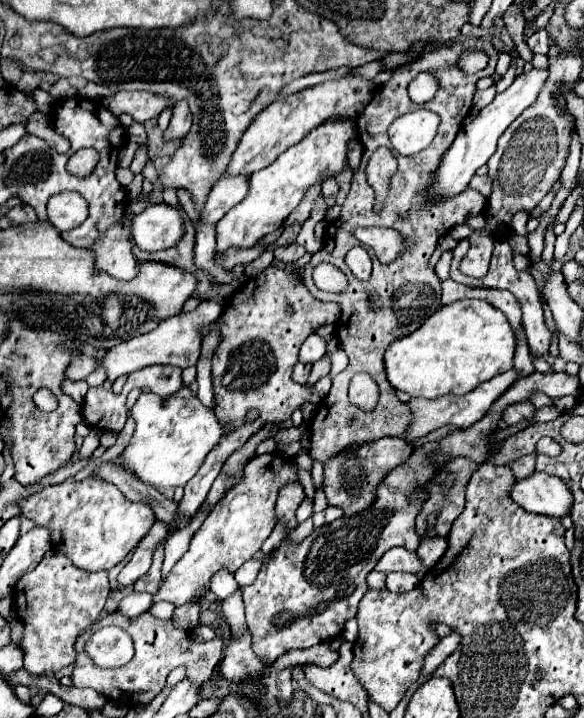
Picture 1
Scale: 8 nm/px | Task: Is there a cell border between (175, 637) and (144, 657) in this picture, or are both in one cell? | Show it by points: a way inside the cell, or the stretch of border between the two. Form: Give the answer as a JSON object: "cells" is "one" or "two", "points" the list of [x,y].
{"cells":"one","points":[[159,650]]}

